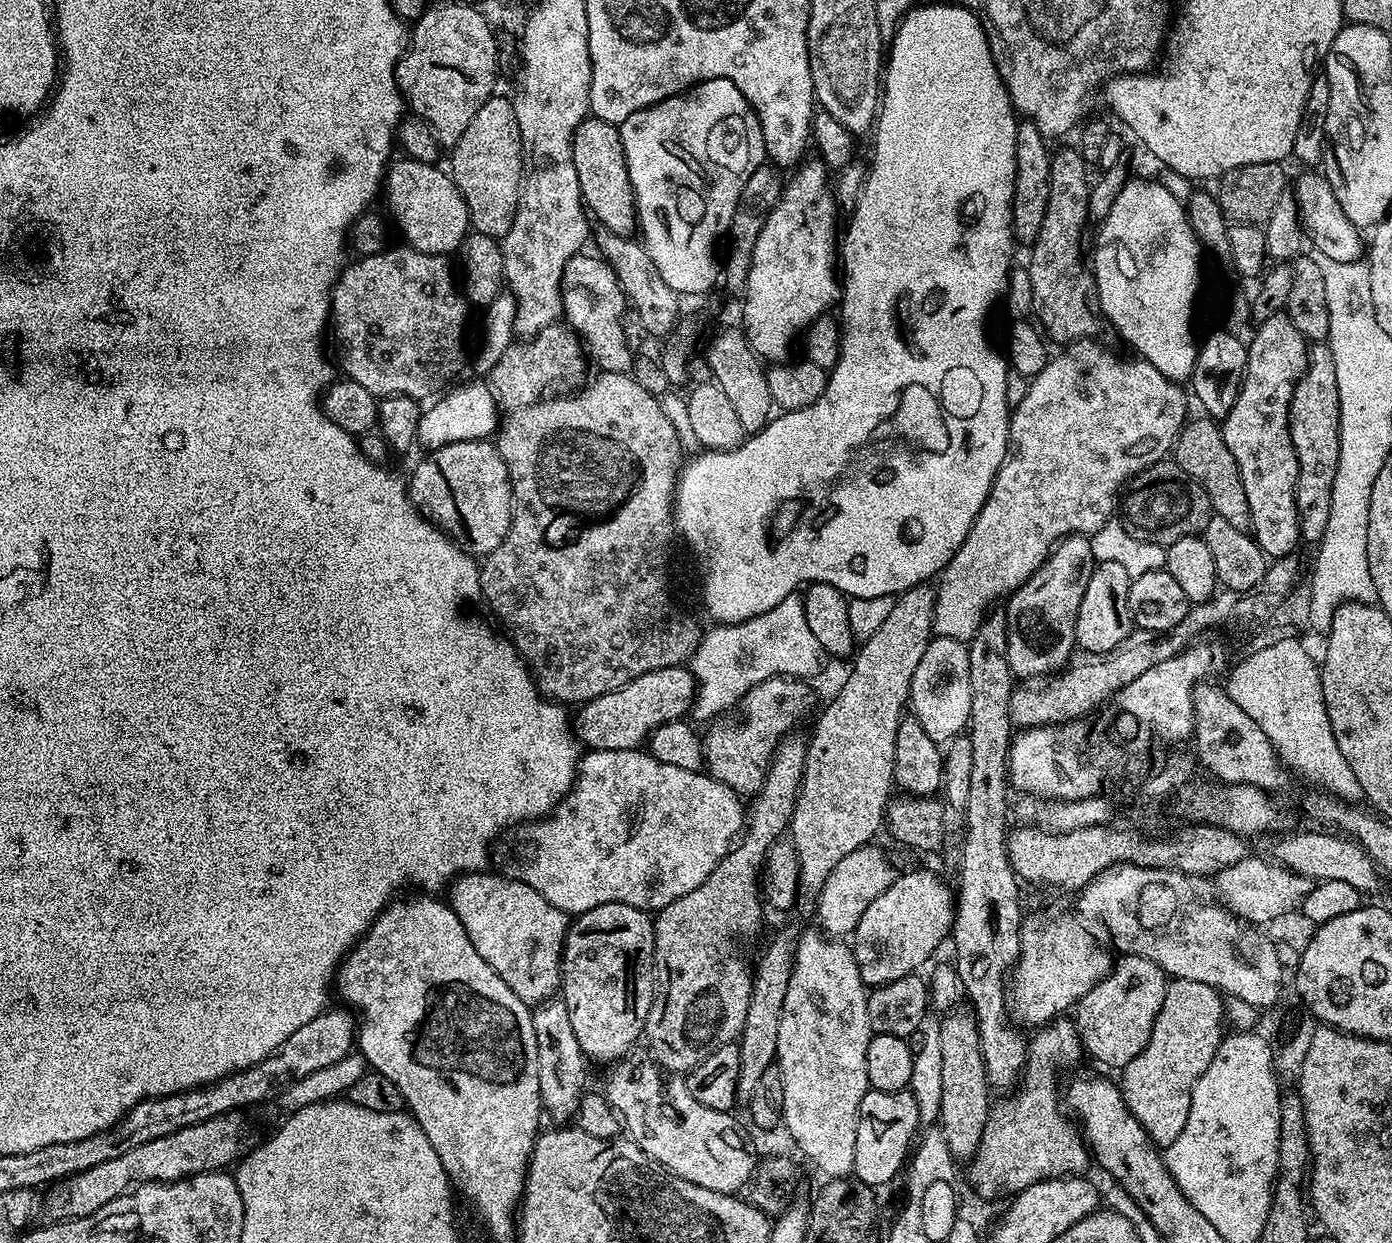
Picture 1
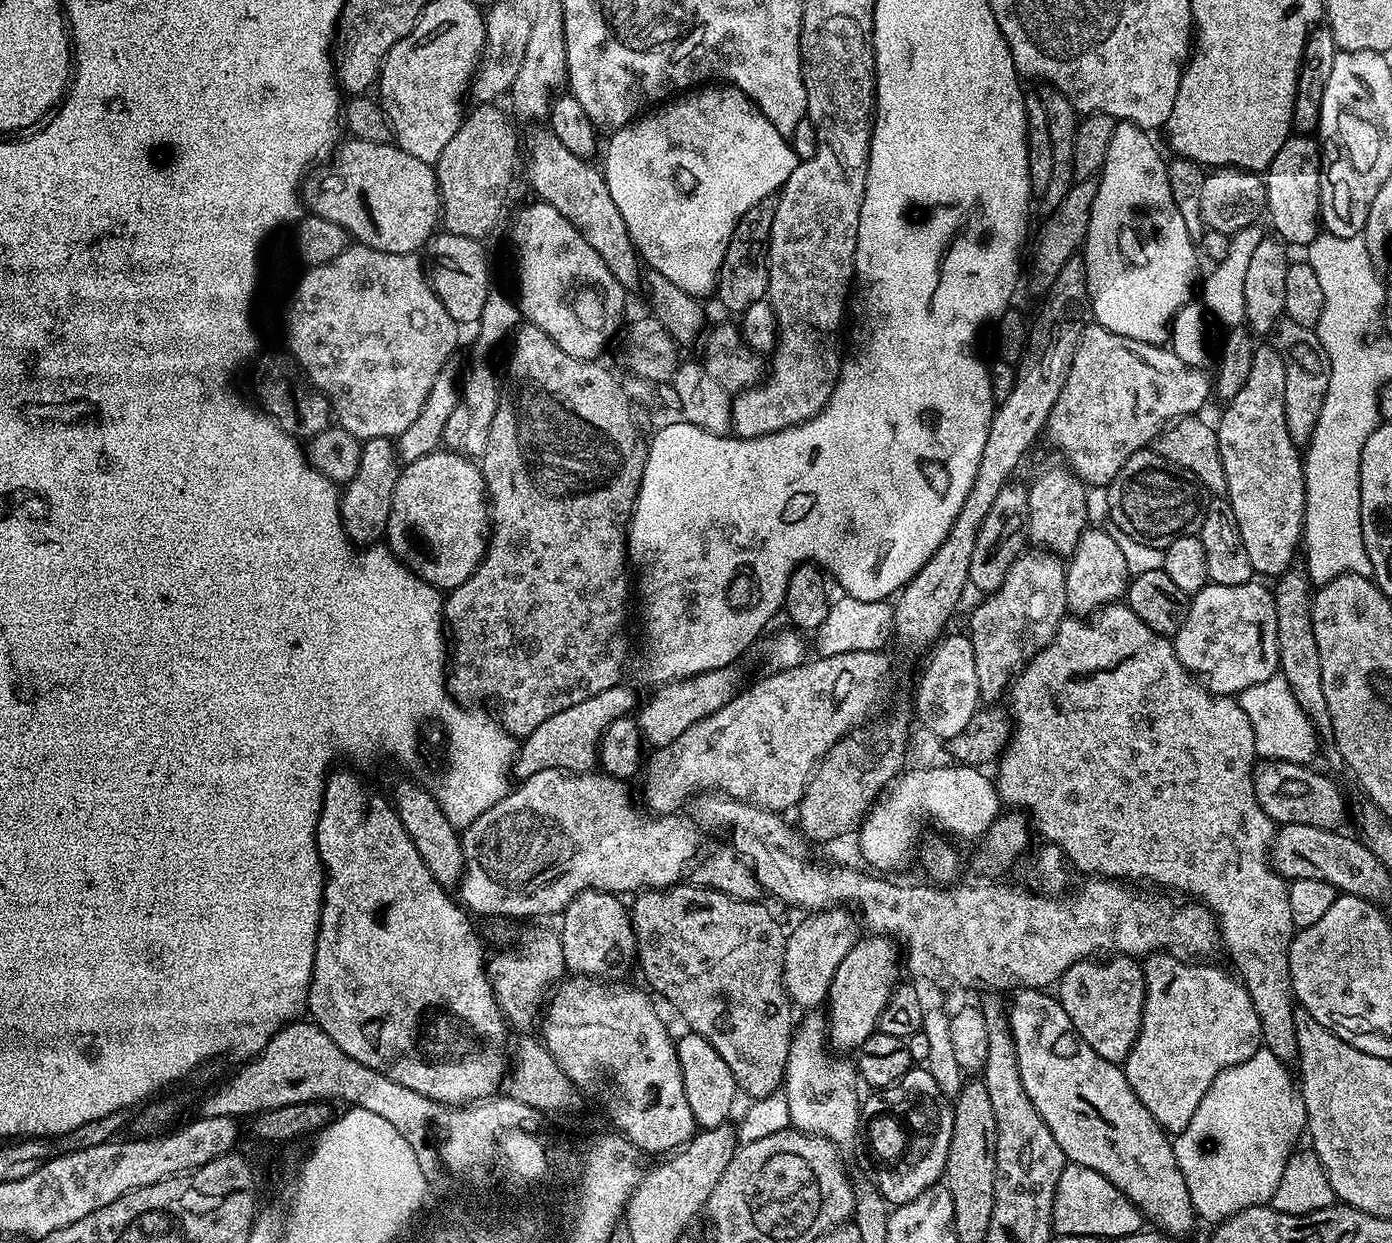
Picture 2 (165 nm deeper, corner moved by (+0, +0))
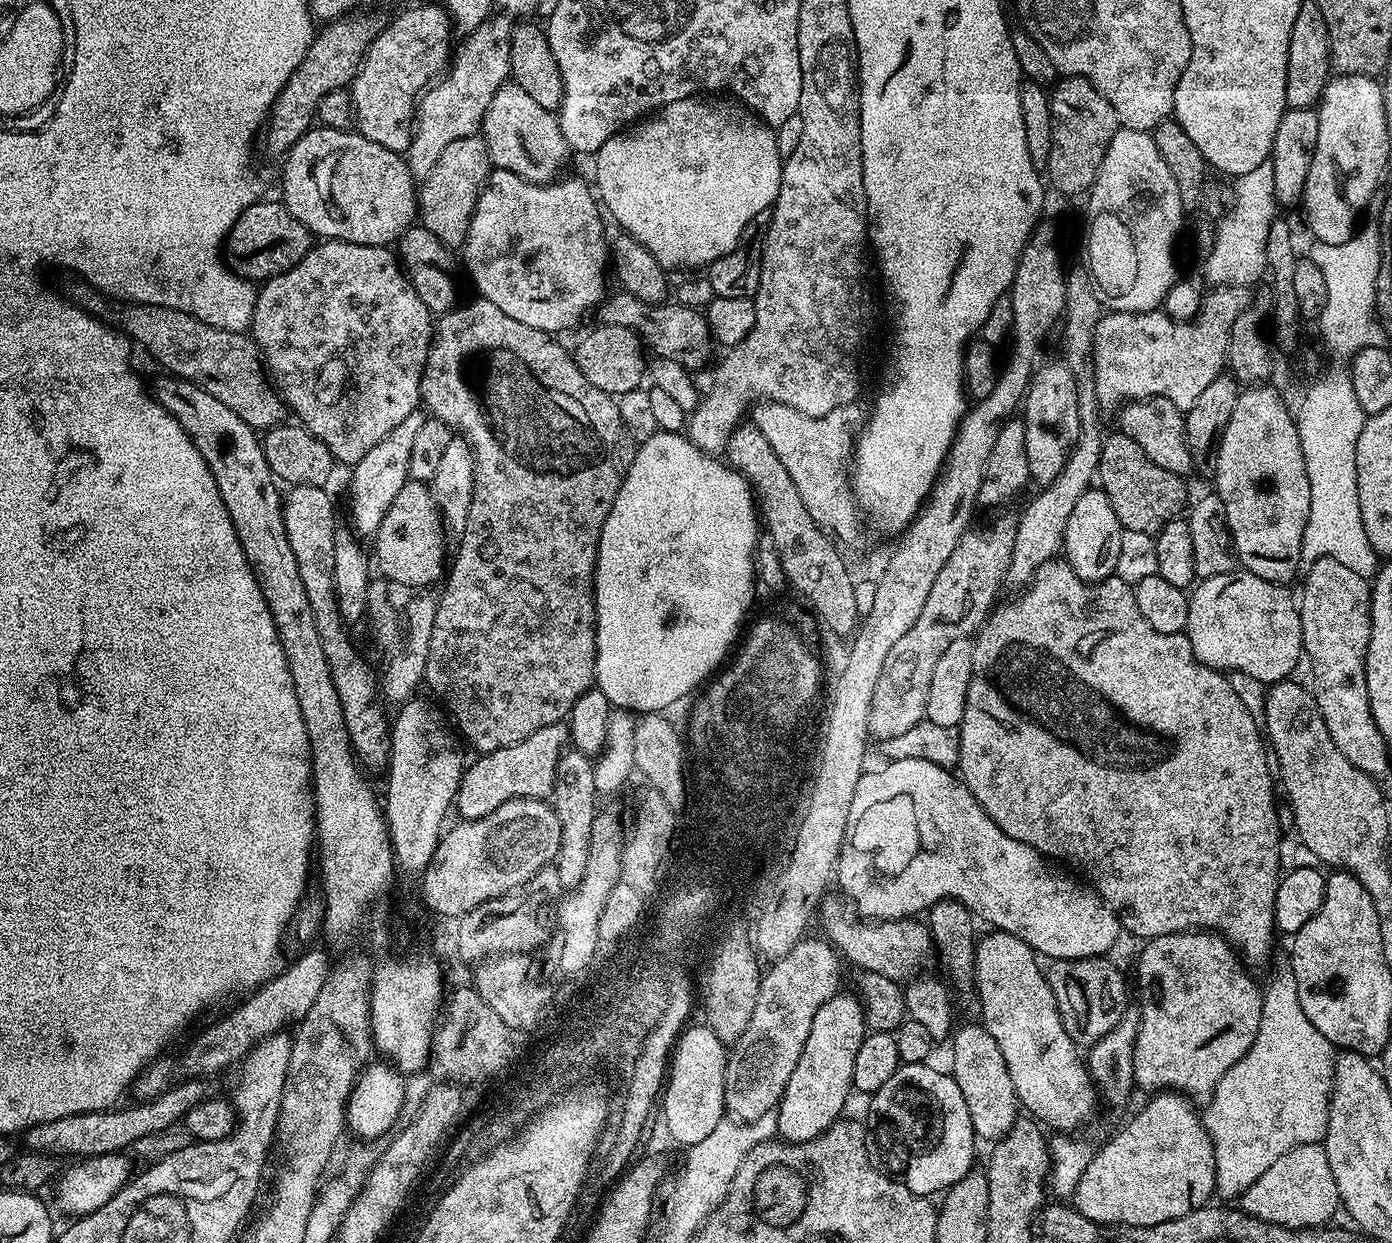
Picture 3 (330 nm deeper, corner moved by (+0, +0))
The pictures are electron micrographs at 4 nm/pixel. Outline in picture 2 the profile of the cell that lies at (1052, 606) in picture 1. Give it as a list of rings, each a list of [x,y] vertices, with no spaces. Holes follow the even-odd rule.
[[[1067,463],[1048,464],[1036,477],[1028,489],[1028,522],[1026,536],[1033,545],[1055,553],[1060,558],[1071,557],[1078,546],[1084,529],[1089,527],[1088,492],[1083,480],[1072,471]]]

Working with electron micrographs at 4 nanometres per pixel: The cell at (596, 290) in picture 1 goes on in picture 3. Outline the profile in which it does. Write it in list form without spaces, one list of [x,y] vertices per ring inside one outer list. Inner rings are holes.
[[[496,168],[489,175],[487,184],[480,192],[478,202],[474,206],[474,214],[470,218],[470,230],[462,245],[462,253],[464,252],[462,264],[463,267],[464,264],[468,267],[469,278],[472,279],[473,286],[480,291],[477,293],[483,299],[494,302],[494,306],[498,306],[498,310],[502,310],[502,314],[510,314],[510,318],[523,322],[525,326],[534,326],[534,330],[542,330],[549,334],[568,332],[591,308],[592,311],[599,309],[600,301],[606,296],[606,291],[604,292],[604,268],[606,272],[610,264],[610,244],[607,239],[604,241],[604,224],[600,221],[601,209],[598,207],[597,197],[594,195],[589,181],[587,184],[584,180],[564,179],[557,179],[550,184],[532,184],[528,180],[523,180],[518,174],[507,172],[505,168]]]

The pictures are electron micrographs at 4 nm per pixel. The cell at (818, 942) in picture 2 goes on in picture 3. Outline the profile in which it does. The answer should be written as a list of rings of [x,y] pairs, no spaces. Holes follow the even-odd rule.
[[[827,939],[799,940],[782,959],[775,961],[772,968],[760,978],[758,1002],[754,1006],[754,1014],[746,1026],[746,1030],[731,1045],[728,1052],[728,1065],[724,1079],[724,1106],[737,1121],[751,1122],[762,1118],[762,1114],[779,1105],[782,1094],[790,1082],[790,1074],[794,1074],[794,1066],[798,1066],[798,1058],[802,1058],[802,1050],[806,1046],[806,1038],[810,1038],[810,1022],[814,1022],[814,1014],[830,997],[836,995],[840,984],[841,957],[836,948]]]

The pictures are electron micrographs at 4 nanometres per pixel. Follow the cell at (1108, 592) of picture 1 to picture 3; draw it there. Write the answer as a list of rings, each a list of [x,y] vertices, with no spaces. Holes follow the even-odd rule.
[[[1099,487],[1088,488],[1075,503],[1074,510],[1066,522],[1062,552],[1068,565],[1086,584],[1106,580],[1109,576],[1116,575],[1121,543],[1122,529],[1110,506],[1110,498],[1106,498],[1106,494]]]

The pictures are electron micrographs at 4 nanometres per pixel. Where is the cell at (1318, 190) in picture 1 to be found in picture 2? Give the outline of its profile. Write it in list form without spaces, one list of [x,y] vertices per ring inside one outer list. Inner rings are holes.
[[[1292,134],[1286,142],[1282,142],[1282,150],[1270,162],[1263,177],[1265,184],[1265,194],[1267,196],[1267,219],[1272,219],[1272,224],[1276,227],[1275,235],[1279,237],[1285,245],[1301,244],[1307,246],[1312,243],[1315,236],[1322,231],[1322,221],[1320,219],[1320,165],[1322,163],[1322,149],[1317,137],[1312,134]]]

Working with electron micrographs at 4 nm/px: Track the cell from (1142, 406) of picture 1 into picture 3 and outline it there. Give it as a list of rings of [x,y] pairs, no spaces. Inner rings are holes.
[[[1244,286],[1237,287],[1213,287],[1211,291],[1205,295],[1204,304],[1200,308],[1200,315],[1195,316],[1193,320],[1171,320],[1164,315],[1163,311],[1154,312],[1113,312],[1105,311],[1097,323],[1093,336],[1093,378],[1096,380],[1097,402],[1101,409],[1107,408],[1119,409],[1125,402],[1144,402],[1149,398],[1159,398],[1160,400],[1169,400],[1171,404],[1178,410],[1186,410],[1190,406],[1194,406],[1194,401],[1202,395],[1202,390],[1206,390],[1206,386],[1210,386],[1210,382],[1214,382],[1214,378],[1218,378],[1225,371],[1226,361],[1228,359],[1228,343],[1230,342],[1230,330],[1234,326],[1234,318],[1238,318],[1238,314],[1249,307],[1250,292]]]

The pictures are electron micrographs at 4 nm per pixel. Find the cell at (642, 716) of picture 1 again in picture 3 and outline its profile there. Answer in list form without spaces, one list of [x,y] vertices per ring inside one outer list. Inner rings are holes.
[[[561,722],[534,730],[530,738],[522,738],[522,742],[514,746],[502,746],[502,750],[477,755],[477,760],[465,767],[456,792],[455,811],[460,811],[459,815],[465,820],[481,820],[511,800],[544,800],[551,797],[560,755],[569,744],[569,725]]]

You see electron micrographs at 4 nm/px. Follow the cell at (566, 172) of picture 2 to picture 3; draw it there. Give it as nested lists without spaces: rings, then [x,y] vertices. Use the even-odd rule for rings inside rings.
[[[514,82],[504,84],[498,94],[494,94],[494,102],[490,102],[484,115],[482,135],[496,168],[505,168],[532,184],[553,183],[561,175],[560,167],[570,157],[557,113],[538,106],[538,102]]]

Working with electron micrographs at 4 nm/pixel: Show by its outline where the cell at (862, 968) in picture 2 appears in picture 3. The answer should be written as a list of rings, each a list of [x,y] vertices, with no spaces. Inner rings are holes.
[[[837,991],[836,995],[820,1007],[818,1014],[814,1014],[814,1022],[810,1022],[810,1038],[806,1038],[802,1058],[798,1058],[798,1066],[794,1066],[794,1074],[790,1074],[790,1082],[775,1109],[776,1131],[787,1143],[800,1144],[827,1132],[841,1119],[843,1103],[846,1102],[848,1092],[853,1090],[854,1058],[858,1058],[858,1046],[862,1046],[864,1041],[866,1025],[864,1005],[861,1004],[859,995],[844,991]]]

